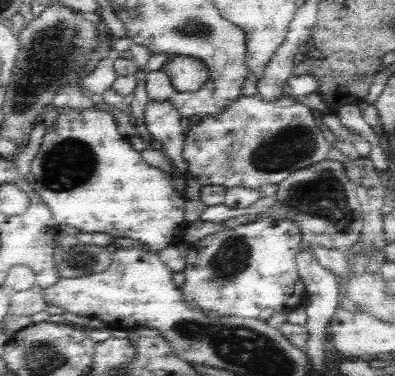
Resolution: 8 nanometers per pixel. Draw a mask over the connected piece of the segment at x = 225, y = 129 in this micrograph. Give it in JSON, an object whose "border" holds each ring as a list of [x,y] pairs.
{"border":[[[241,95],[233,106],[223,110],[219,116],[211,116],[201,120],[195,126],[186,127],[183,159],[190,177],[203,186],[223,186],[225,189],[249,188],[260,189],[267,185],[277,185],[293,172],[306,168],[309,164],[317,164],[327,160],[332,146],[323,137],[321,126],[315,124],[313,110],[294,104],[289,97],[281,97],[274,101],[265,101],[261,95]]]}

